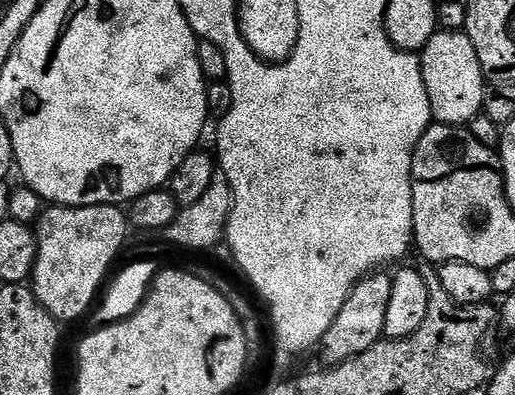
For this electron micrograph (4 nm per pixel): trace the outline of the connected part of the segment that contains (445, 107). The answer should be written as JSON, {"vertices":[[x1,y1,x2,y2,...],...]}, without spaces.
{"vertices":[[437,31,419,54,422,79,426,83,426,95,430,95,433,118,441,125,467,126,484,108,486,78,484,69,470,43,468,34]]}

